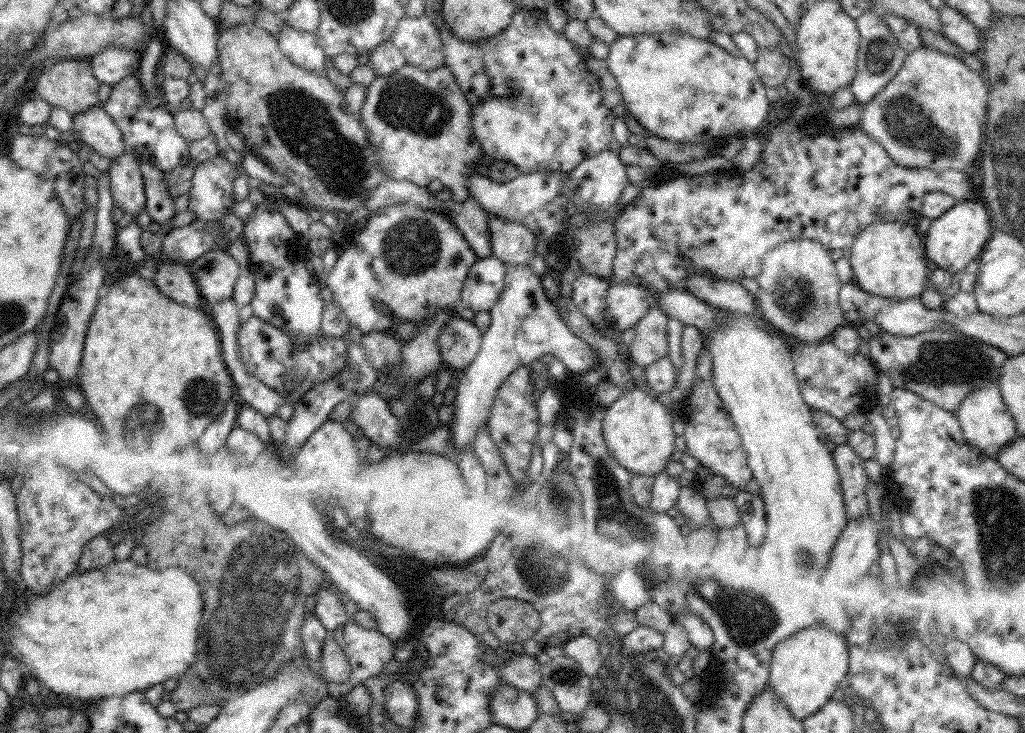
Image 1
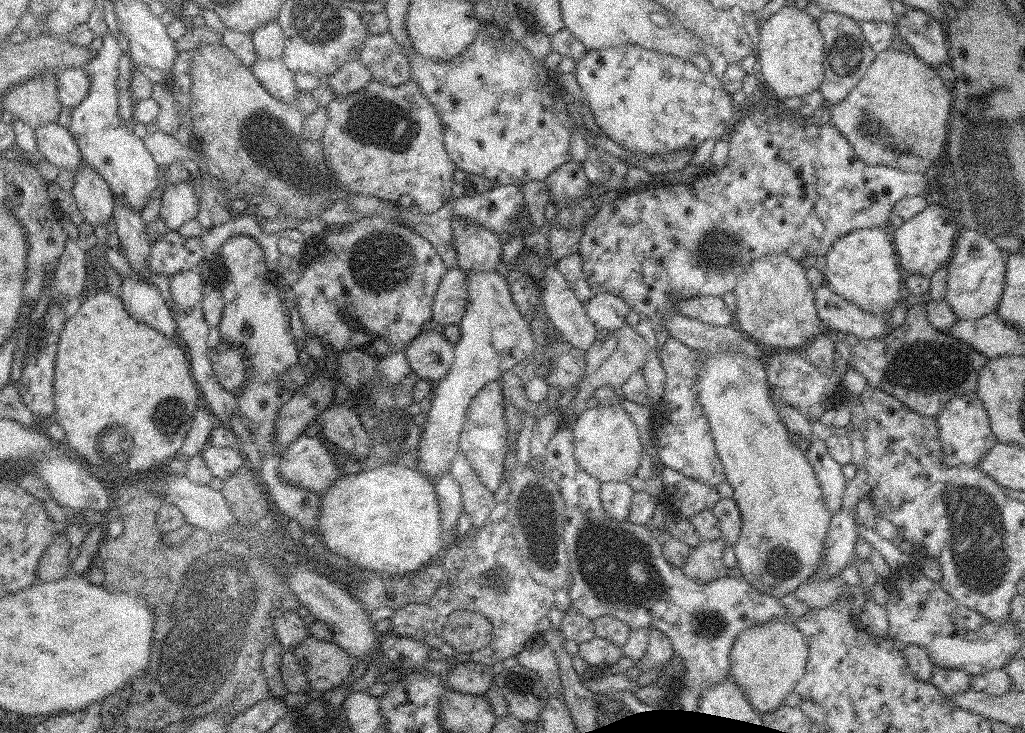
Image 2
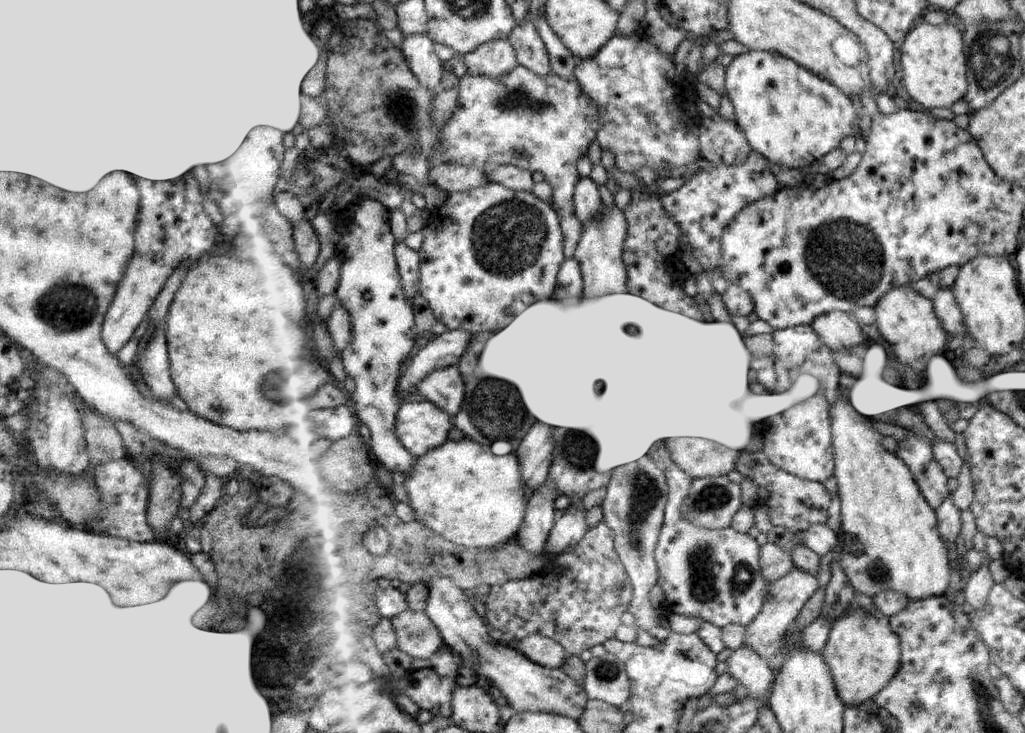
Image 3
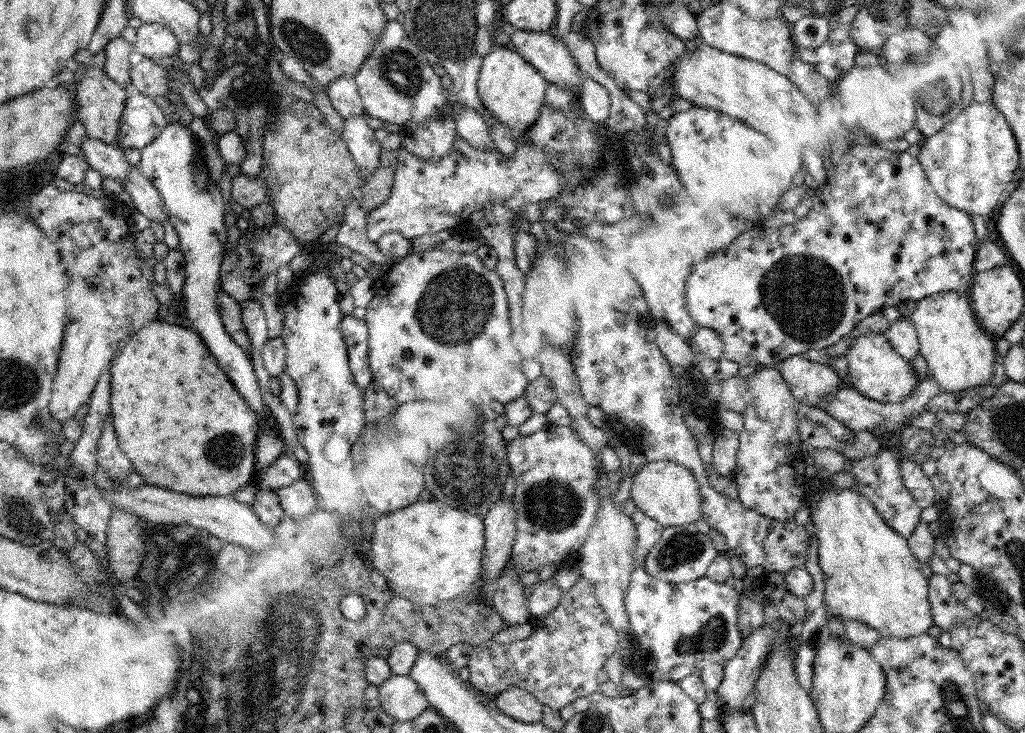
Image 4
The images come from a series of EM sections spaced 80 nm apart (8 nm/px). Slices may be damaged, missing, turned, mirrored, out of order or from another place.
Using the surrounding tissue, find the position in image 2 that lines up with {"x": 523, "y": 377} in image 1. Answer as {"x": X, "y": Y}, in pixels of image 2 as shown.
{"x": 496, "y": 389}

